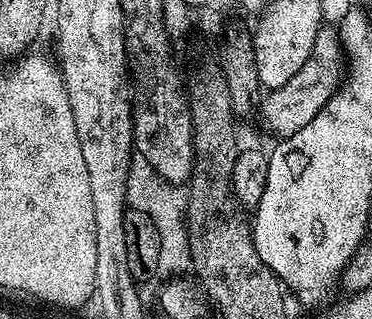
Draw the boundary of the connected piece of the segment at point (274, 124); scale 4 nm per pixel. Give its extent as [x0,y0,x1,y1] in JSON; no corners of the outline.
[262,26,345,138]

